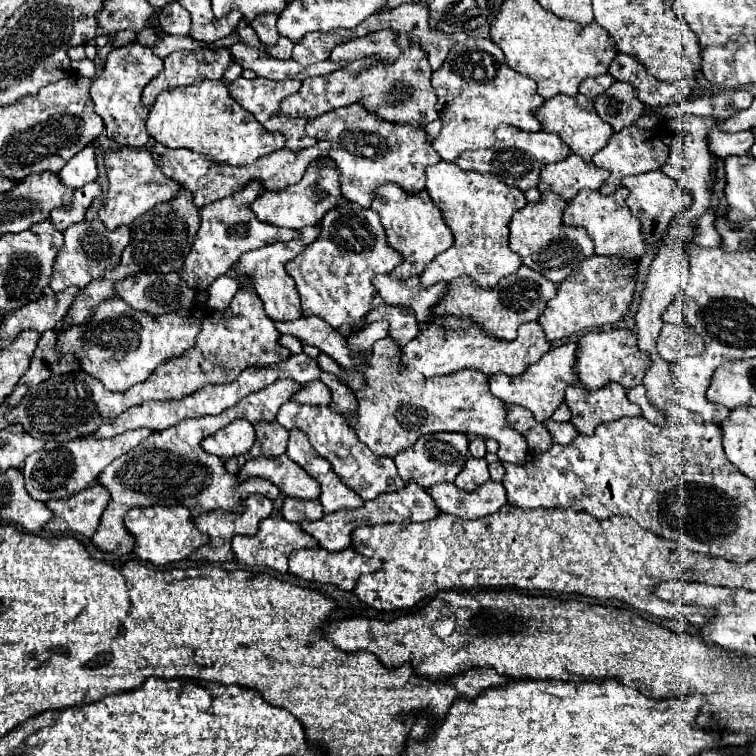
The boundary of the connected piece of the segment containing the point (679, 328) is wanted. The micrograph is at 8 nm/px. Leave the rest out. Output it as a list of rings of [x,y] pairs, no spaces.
[[[665,323],[657,339],[657,351],[665,361],[679,361],[701,355],[705,351],[705,341],[687,325]]]

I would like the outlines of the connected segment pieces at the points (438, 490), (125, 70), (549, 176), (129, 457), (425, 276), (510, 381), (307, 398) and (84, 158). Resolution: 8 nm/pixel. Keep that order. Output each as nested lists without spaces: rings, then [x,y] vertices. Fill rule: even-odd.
[[[489,481],[477,491],[461,491],[453,483],[437,483],[437,487],[427,489],[433,501],[443,513],[451,513],[461,519],[479,519],[489,513],[499,511],[505,503],[505,487],[497,481]]]
[[[129,43],[111,49],[105,57],[101,75],[91,85],[91,99],[95,103],[95,113],[105,121],[107,137],[123,147],[145,147],[151,135],[145,129],[145,119],[149,115],[149,105],[141,103],[141,91],[155,75],[163,70],[163,61],[141,43]]]
[[[569,155],[559,163],[543,167],[539,177],[539,191],[553,191],[561,199],[571,201],[585,187],[599,191],[599,187],[609,175],[606,169],[595,167],[593,163],[585,163],[577,155]]]
[[[281,379],[271,385],[267,385],[261,391],[255,391],[235,403],[233,407],[225,409],[221,415],[209,415],[209,417],[197,417],[197,419],[183,419],[181,423],[157,431],[151,435],[151,439],[145,439],[141,445],[137,445],[133,451],[121,455],[121,459],[115,459],[99,477],[99,483],[105,485],[105,489],[111,493],[111,501],[101,517],[101,523],[91,537],[95,547],[107,553],[131,553],[135,549],[135,537],[125,527],[125,511],[131,511],[133,507],[147,507],[147,505],[185,505],[191,509],[193,517],[199,517],[203,513],[223,509],[223,511],[237,511],[241,507],[241,501],[251,493],[261,493],[269,499],[275,499],[279,495],[279,489],[259,477],[249,477],[243,483],[231,473],[227,473],[223,459],[209,455],[203,451],[201,441],[223,429],[227,423],[235,419],[247,419],[252,424],[258,421],[274,421],[279,407],[289,401],[289,395],[293,395],[295,387],[299,383],[293,383],[293,379]]]
[[[437,163],[427,167],[427,193],[443,213],[445,225],[453,231],[453,245],[439,253],[421,273],[423,287],[439,281],[449,283],[461,275],[473,277],[481,287],[489,289],[509,273],[515,273],[523,263],[509,249],[509,221],[511,215],[527,205],[525,195],[517,187],[501,183],[489,173],[461,171],[455,163]]]
[[[569,341],[569,343],[563,343],[555,349],[551,349],[543,359],[533,363],[521,375],[515,375],[515,377],[509,377],[509,375],[503,375],[503,373],[491,375],[489,377],[491,393],[495,397],[503,399],[505,403],[527,407],[537,419],[547,421],[553,415],[553,411],[565,401],[565,387],[571,385],[571,383],[579,383],[579,377],[577,377],[577,371],[575,371],[577,349],[579,349],[579,345]]]
[[[321,379],[305,383],[293,395],[293,401],[305,403],[305,405],[329,405],[329,399],[331,399],[331,389]]]
[[[87,145],[83,151],[79,151],[75,157],[67,161],[67,165],[59,171],[59,177],[65,185],[79,189],[89,181],[95,181],[99,171],[97,171],[97,161],[95,161],[95,151],[97,145]]]

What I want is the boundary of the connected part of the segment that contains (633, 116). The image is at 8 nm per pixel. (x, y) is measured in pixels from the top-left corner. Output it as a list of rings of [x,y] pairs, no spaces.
[[[617,81],[595,99],[595,109],[603,121],[607,121],[615,131],[621,131],[635,123],[645,113],[647,105],[637,99],[631,83]]]

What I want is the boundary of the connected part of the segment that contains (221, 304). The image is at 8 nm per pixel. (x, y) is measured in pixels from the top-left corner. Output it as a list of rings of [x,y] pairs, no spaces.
[[[223,275],[223,277],[217,277],[209,289],[207,289],[207,307],[209,309],[215,309],[215,311],[223,311],[229,307],[233,295],[237,293],[237,281]]]

